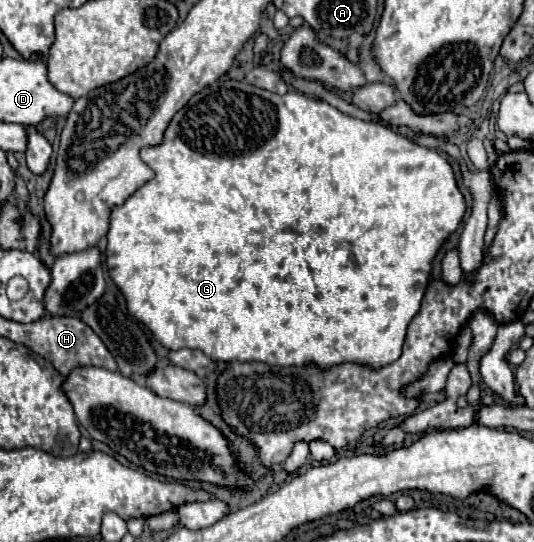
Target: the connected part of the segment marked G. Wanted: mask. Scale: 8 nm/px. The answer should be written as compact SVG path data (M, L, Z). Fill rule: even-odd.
M220 80L220 82L204 88L202 92L194 94L188 100L188 104L172 118L166 134L164 134L164 142L160 146L144 148L140 152L140 156L156 172L156 176L150 182L146 182L142 188L138 188L122 206L112 210L110 230L108 230L108 248L106 248L106 264L108 264L110 276L116 282L116 286L122 290L122 294L126 296L126 306L128 306L130 314L134 314L140 322L144 322L162 346L166 346L168 350L180 350L180 348L186 348L186 346L188 348L198 348L206 356L210 356L212 360L222 360L222 362L236 362L236 360L238 362L264 362L264 364L270 364L270 366L310 366L310 364L316 364L320 370L330 370L332 366L346 364L346 362L364 364L364 366L370 366L374 370L384 368L386 364L392 364L402 354L402 342L404 342L408 324L420 310L420 302L422 302L426 286L430 282L432 260L434 260L436 252L442 248L442 244L448 240L448 236L460 226L462 216L466 212L466 200L464 200L462 192L456 186L454 170L452 170L450 162L444 156L440 156L436 150L420 146L420 144L408 140L406 136L394 132L388 126L348 116L348 114L340 112L338 108L330 106L328 102L324 102L316 96L306 96L306 94L294 92L294 90L290 90L284 96L278 96L274 92L262 90L258 86L252 86L252 84L246 84L246 82L240 82L240 80Z

